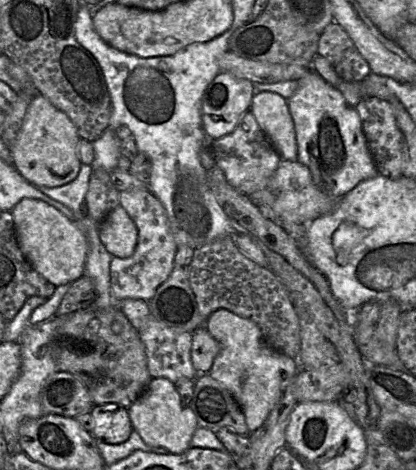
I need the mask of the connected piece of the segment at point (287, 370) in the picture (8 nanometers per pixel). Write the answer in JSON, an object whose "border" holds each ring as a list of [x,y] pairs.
{"border":[[[226,309],[215,311],[204,326],[220,345],[220,351],[209,371],[210,376],[223,385],[239,403],[248,429],[253,433],[264,424],[287,385],[297,376],[297,359],[270,346],[256,323]]]}

